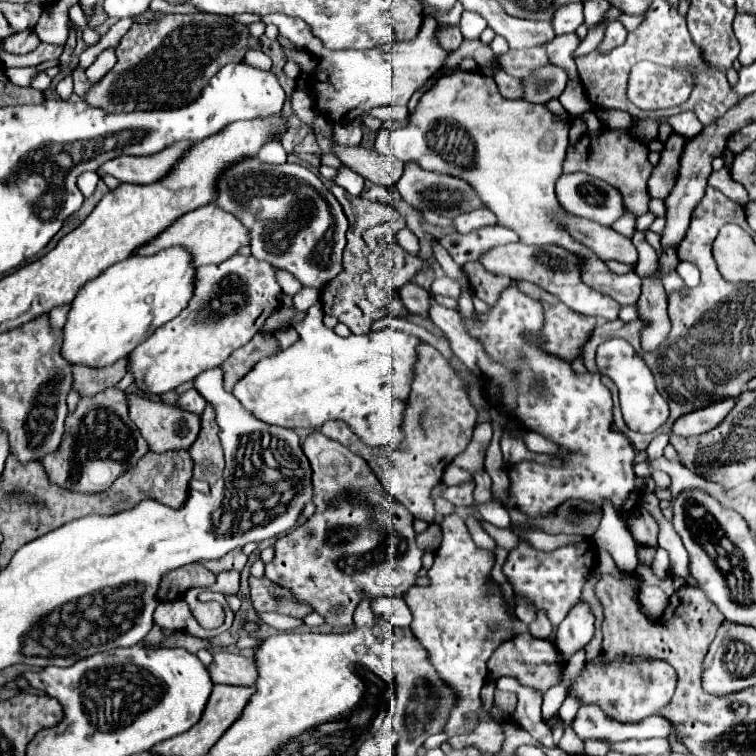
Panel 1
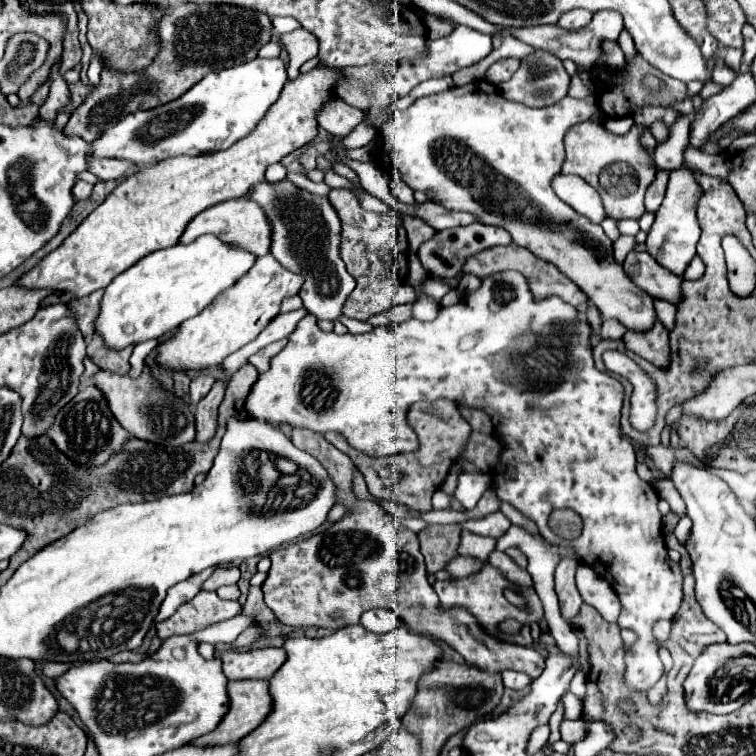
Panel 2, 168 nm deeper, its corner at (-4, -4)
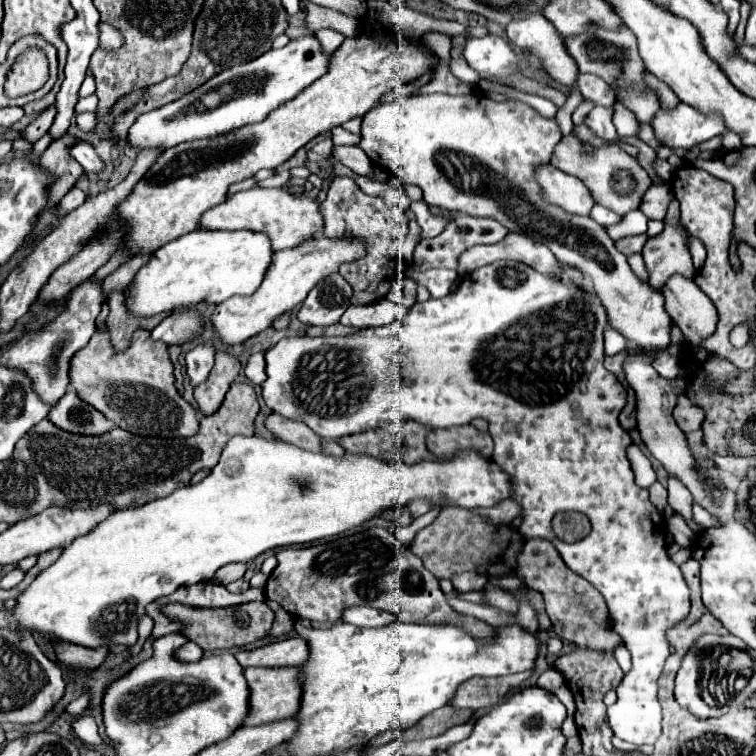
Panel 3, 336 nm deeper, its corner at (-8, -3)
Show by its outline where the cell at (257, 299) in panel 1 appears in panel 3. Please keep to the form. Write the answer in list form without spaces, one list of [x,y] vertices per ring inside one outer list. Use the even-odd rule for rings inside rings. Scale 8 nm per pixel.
[[[314,237],[310,241],[304,241],[298,247],[276,251],[274,259],[264,275],[262,285],[252,293],[244,297],[230,297],[222,303],[218,303],[210,315],[212,329],[216,339],[222,345],[238,345],[244,343],[246,339],[262,333],[272,325],[272,321],[282,315],[288,309],[294,309],[300,305],[308,291],[324,277],[330,273],[338,271],[340,263],[360,259],[366,253],[366,247],[358,239],[326,239],[326,237]]]

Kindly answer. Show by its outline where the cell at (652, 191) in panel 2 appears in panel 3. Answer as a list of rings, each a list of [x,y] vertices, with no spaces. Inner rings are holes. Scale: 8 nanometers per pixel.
[[[652,183],[650,189],[646,191],[640,211],[648,217],[648,219],[658,219],[662,221],[666,217],[668,205],[674,199],[674,193],[670,189],[668,183]]]

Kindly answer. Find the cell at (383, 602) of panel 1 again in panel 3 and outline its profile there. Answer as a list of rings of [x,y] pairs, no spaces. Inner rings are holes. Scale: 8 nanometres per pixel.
[[[350,607],[344,611],[342,621],[352,623],[356,627],[386,627],[392,621],[396,621],[394,615],[386,613],[386,611],[378,611],[378,609],[370,609],[370,607]]]

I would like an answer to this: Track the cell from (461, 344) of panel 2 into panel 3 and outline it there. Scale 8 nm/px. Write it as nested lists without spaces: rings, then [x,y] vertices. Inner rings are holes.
[[[496,261],[496,263],[490,263],[490,265],[474,271],[470,277],[466,277],[456,293],[450,293],[442,299],[428,299],[426,303],[416,303],[404,319],[394,321],[390,325],[362,329],[362,331],[358,331],[354,335],[346,335],[346,337],[308,337],[308,335],[302,335],[302,337],[280,339],[278,345],[274,345],[272,349],[266,351],[268,379],[262,383],[262,397],[264,397],[264,403],[270,411],[284,415],[284,417],[290,417],[290,419],[304,421],[322,439],[334,439],[334,441],[340,439],[342,435],[352,435],[352,433],[376,429],[382,423],[396,421],[396,419],[416,419],[416,421],[424,421],[426,425],[432,425],[436,429],[438,427],[464,425],[476,417],[486,419],[490,423],[492,439],[496,445],[496,455],[492,457],[492,461],[498,463],[498,467],[502,467],[502,471],[506,471],[512,477],[512,495],[510,497],[516,503],[520,503],[520,507],[522,507],[522,511],[520,511],[522,525],[518,527],[518,531],[522,531],[524,539],[534,539],[534,537],[550,539],[550,543],[554,543],[556,551],[562,555],[564,563],[572,571],[580,573],[586,581],[594,583],[594,587],[604,595],[608,609],[610,609],[610,615],[616,621],[614,631],[624,639],[628,651],[632,653],[632,669],[624,675],[624,679],[616,687],[618,701],[612,707],[608,707],[608,723],[610,723],[616,737],[620,737],[626,743],[632,743],[634,747],[640,747],[646,743],[654,743],[660,735],[662,709],[660,709],[656,693],[658,693],[658,677],[662,675],[664,663],[670,655],[666,631],[670,627],[674,627],[676,623],[680,623],[688,615],[690,591],[686,587],[686,579],[684,579],[680,567],[670,561],[664,517],[660,519],[660,511],[650,501],[648,489],[638,487],[634,481],[634,473],[632,473],[632,467],[630,467],[630,461],[626,455],[626,447],[632,443],[632,439],[618,423],[618,415],[620,415],[622,407],[626,405],[626,389],[620,385],[616,375],[608,373],[602,367],[602,363],[604,363],[604,341],[602,341],[604,325],[606,325],[606,311],[596,301],[594,291],[586,293],[574,285],[570,287],[564,281],[554,281],[554,279],[550,279],[550,277],[546,277],[546,275],[542,275],[542,273],[534,271],[532,267],[518,263],[518,261]],[[566,509],[574,509],[574,511],[588,515],[588,519],[592,523],[592,531],[586,537],[586,541],[578,541],[578,543],[568,545],[568,543],[562,543],[560,539],[556,539],[556,535],[552,533],[550,521],[552,521],[554,513],[566,511]]]

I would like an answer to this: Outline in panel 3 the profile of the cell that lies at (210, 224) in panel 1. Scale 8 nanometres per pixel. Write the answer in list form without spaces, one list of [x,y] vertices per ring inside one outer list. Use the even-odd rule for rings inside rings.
[[[250,189],[238,191],[218,207],[202,215],[200,229],[250,229],[262,231],[272,243],[272,251],[296,247],[302,241],[322,233],[324,221],[318,213],[318,203],[308,195],[292,195],[286,189]]]

